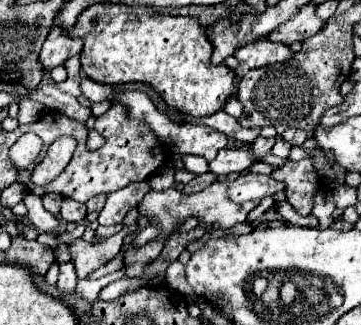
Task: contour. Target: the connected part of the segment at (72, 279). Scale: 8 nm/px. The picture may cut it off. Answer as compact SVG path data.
M69 263L59 264L59 275L57 280L57 287L62 292L67 292L76 287L77 276L74 265Z

